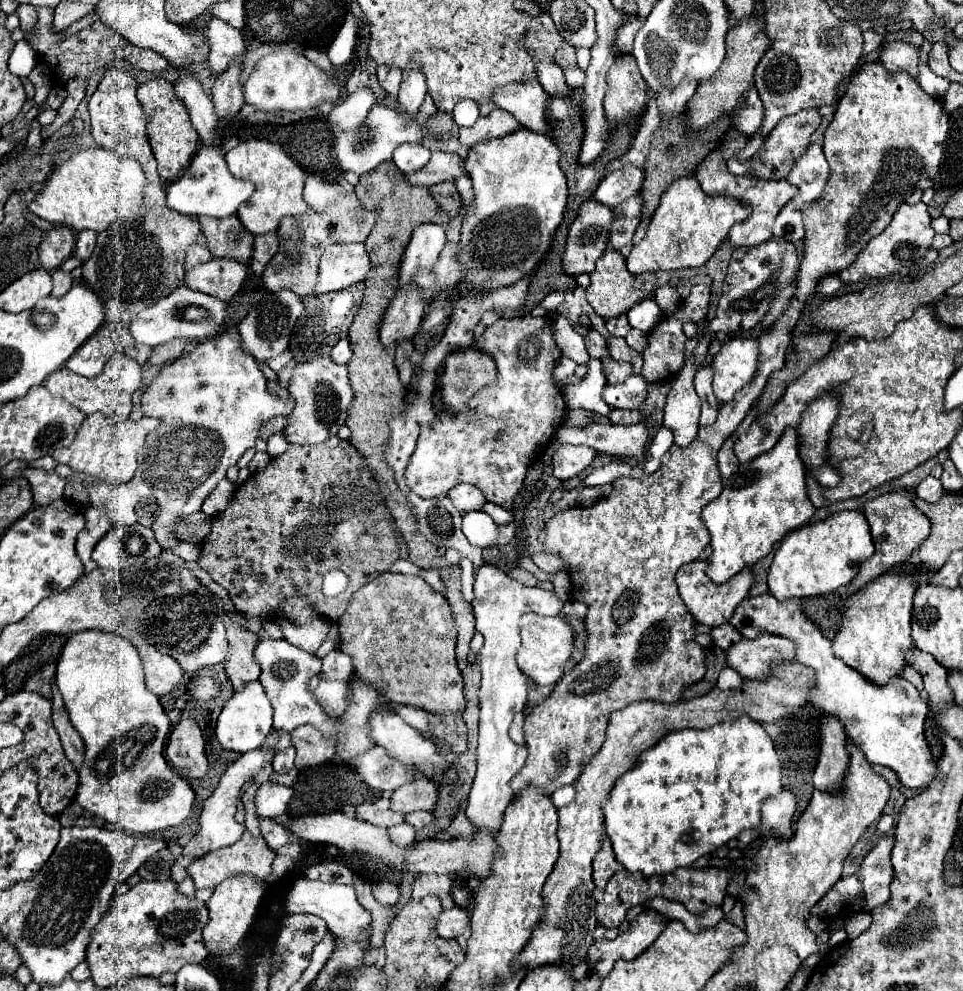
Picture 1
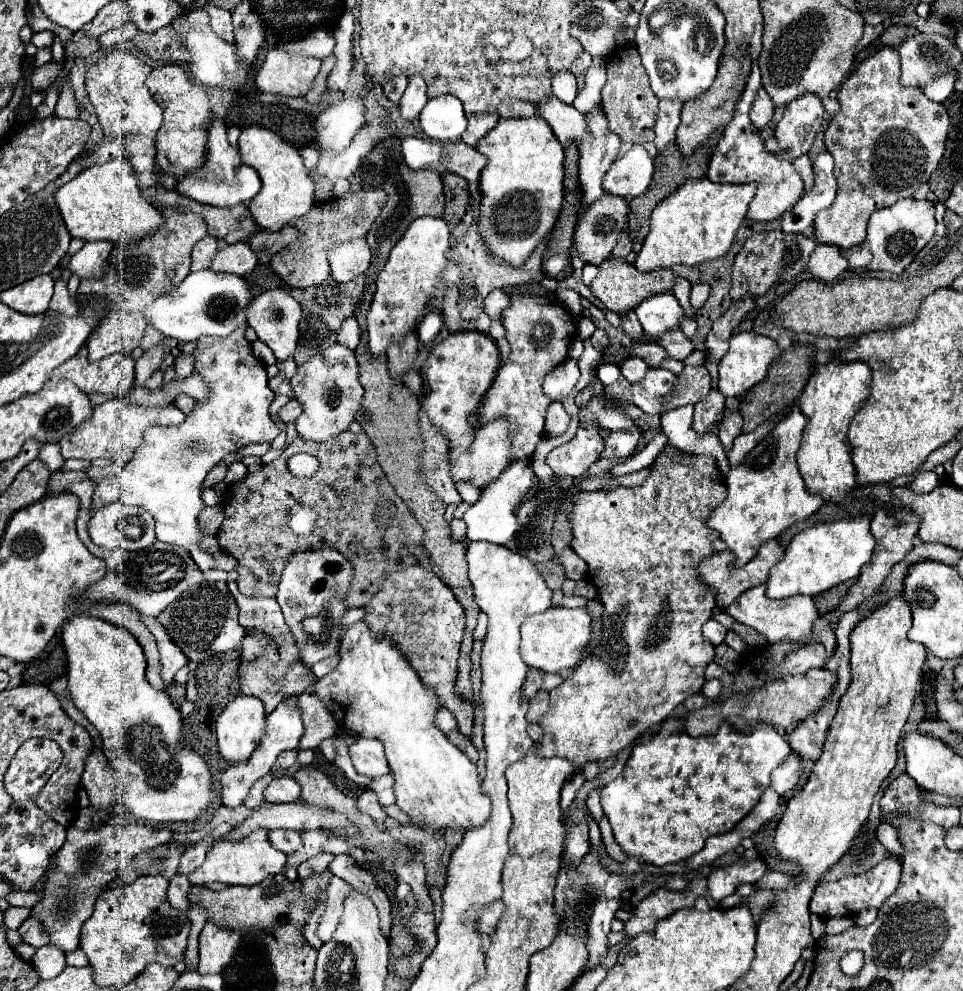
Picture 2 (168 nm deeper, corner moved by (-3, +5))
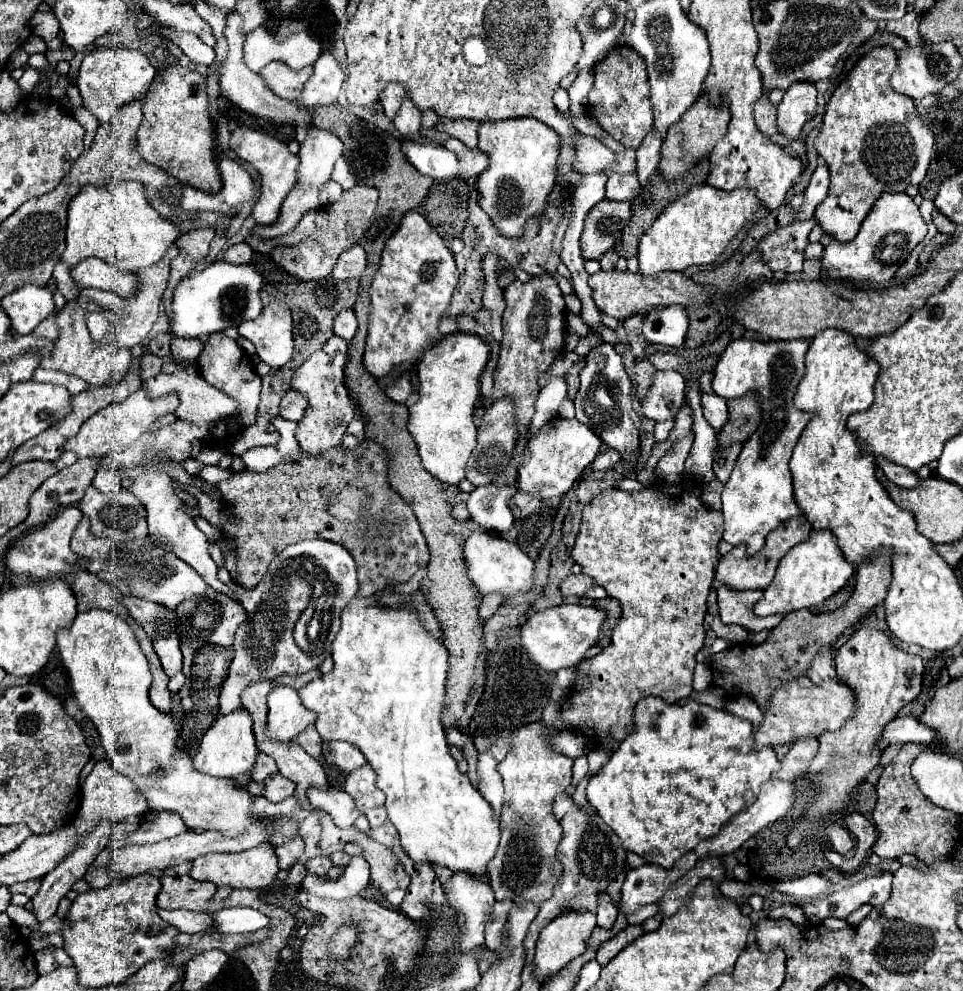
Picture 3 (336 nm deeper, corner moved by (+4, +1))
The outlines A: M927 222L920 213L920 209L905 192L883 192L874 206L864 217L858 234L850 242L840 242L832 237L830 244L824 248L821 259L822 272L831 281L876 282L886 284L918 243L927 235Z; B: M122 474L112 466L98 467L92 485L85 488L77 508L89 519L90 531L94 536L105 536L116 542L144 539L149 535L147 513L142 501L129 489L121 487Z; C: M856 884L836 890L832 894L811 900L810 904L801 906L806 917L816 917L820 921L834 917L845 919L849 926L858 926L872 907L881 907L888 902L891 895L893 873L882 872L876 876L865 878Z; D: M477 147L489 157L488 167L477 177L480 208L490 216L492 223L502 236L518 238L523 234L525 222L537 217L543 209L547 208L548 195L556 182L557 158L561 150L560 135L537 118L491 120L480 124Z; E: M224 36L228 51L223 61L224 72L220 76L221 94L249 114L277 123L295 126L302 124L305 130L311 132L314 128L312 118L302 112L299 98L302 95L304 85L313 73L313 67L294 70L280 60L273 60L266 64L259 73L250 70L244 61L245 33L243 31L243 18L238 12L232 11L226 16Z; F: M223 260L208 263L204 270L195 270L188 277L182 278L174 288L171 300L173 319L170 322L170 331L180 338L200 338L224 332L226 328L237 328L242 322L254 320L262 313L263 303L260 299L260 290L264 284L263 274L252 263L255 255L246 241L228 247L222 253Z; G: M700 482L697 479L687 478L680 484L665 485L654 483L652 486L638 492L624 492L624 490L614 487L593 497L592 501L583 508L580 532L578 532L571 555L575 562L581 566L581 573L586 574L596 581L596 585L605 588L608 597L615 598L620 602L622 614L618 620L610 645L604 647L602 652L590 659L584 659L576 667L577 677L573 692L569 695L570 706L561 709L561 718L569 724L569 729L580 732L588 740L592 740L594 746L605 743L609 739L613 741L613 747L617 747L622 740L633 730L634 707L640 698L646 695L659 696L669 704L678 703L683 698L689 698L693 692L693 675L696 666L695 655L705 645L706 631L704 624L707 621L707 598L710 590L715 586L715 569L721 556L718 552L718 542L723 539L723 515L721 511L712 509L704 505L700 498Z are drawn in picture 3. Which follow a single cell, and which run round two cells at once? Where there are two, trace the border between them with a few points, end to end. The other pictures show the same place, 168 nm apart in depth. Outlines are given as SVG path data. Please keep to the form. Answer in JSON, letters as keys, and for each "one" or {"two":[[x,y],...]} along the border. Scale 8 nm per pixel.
{"A":"one","B":{"two":[[92,485],[98,490],[106,492],[121,489]]},"C":{"two":[[873,906],[869,903],[862,903],[844,918]]},"D":"one","E":{"two":[[259,72],[263,81],[277,95],[298,101]]},"F":{"two":[[223,260],[228,260],[232,263],[251,262]]},"G":"one"}

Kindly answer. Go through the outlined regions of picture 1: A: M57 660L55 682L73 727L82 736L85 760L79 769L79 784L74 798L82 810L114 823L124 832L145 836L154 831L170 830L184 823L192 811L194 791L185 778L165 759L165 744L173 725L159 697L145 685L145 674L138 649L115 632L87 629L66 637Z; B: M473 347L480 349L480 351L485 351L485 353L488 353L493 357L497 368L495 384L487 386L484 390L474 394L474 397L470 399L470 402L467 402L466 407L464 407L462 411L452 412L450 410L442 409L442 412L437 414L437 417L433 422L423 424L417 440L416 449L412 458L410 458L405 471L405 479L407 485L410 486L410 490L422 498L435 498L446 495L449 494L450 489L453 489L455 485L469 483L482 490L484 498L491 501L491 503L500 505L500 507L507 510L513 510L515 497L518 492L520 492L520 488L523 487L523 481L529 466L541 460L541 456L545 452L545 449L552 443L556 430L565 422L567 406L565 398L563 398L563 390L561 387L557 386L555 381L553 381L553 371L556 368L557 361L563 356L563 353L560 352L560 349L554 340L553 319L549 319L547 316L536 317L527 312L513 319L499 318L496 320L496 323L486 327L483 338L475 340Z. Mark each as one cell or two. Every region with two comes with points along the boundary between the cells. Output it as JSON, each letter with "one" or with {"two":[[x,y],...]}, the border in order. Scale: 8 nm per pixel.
{"A":"one","B":"one"}

